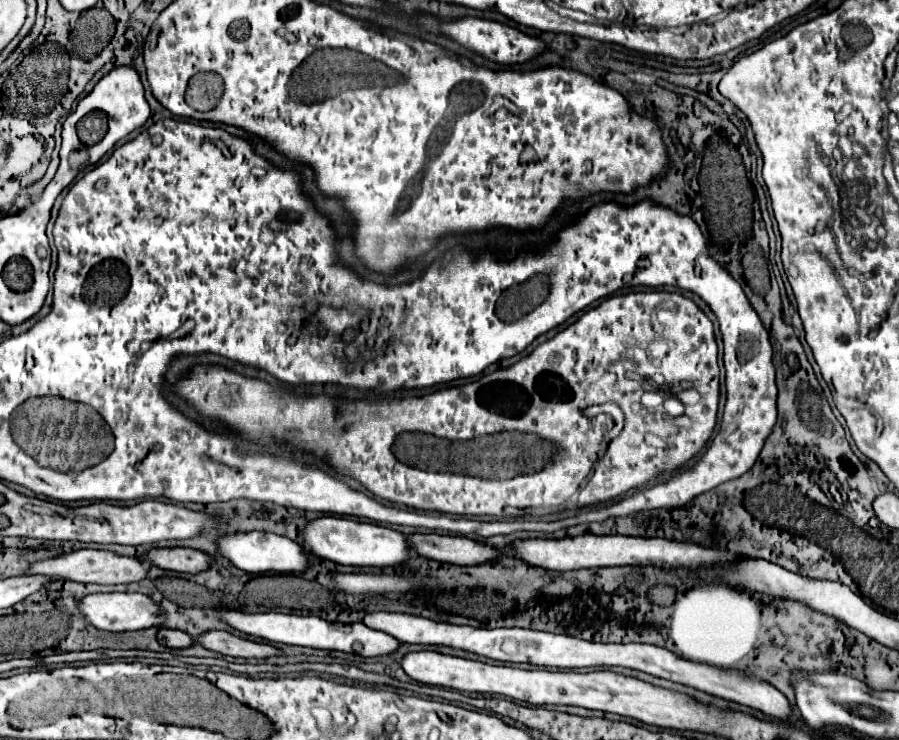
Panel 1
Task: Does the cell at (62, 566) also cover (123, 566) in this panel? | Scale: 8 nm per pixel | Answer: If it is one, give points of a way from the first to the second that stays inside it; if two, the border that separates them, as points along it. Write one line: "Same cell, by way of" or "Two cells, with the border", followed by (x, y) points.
Same cell, by way of (92, 569)

